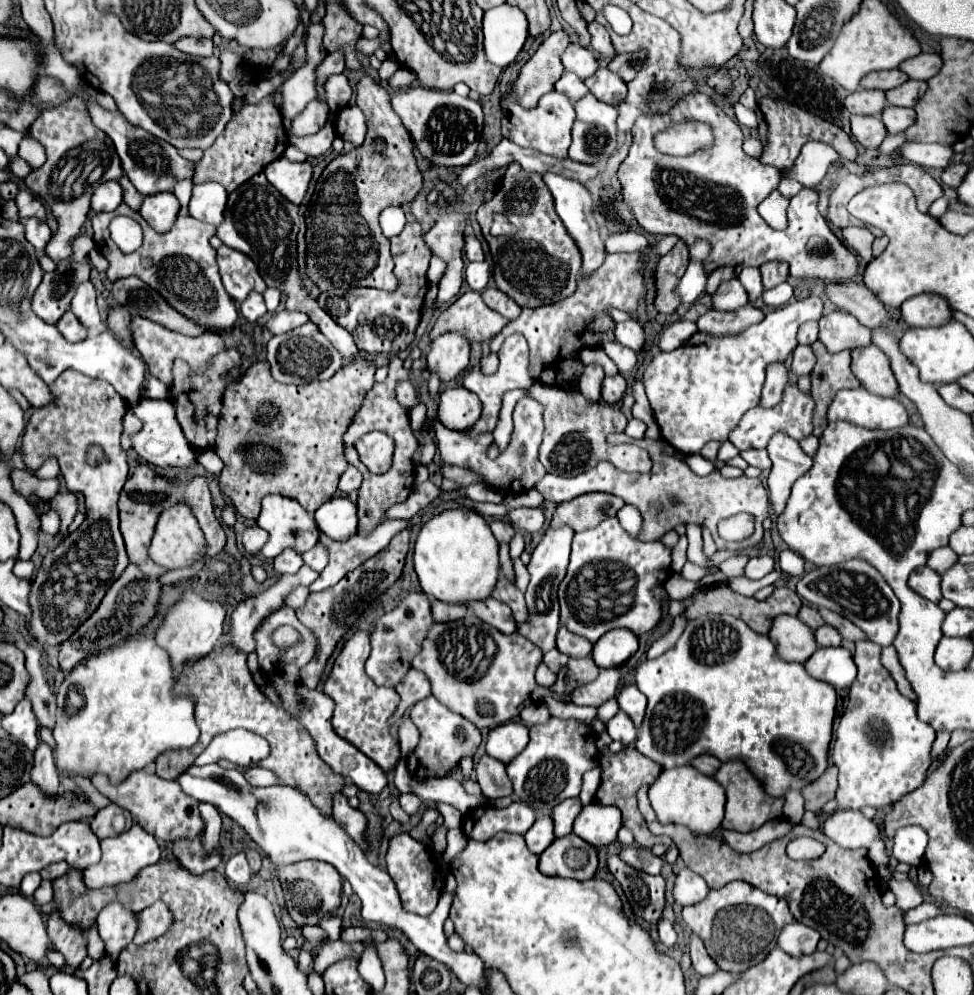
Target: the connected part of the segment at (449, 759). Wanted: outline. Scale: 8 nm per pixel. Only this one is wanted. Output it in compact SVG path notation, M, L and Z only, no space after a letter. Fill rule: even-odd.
M429 695L427 699L419 701L411 709L411 721L421 731L421 741L415 747L415 751L407 759L409 773L415 775L415 779L427 779L427 777L443 777L449 769L453 769L463 755L473 755L481 743L481 733L471 725L465 717L451 713L439 699Z

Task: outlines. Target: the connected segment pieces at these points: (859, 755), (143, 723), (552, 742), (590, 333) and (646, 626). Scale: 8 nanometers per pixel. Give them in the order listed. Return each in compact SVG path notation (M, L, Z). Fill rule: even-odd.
M871 641L855 643L857 679L849 691L849 705L841 715L831 759L839 769L839 809L887 807L919 789L931 767L935 729L919 721L915 703L903 697L889 671L881 665L881 649Z
M137 633L127 637L123 643L117 643L109 647L107 651L85 659L79 663L61 683L59 693L57 693L57 731L55 741L57 741L57 751L53 757L53 751L49 745L41 743L35 749L35 765L31 771L31 779L39 789L45 793L57 793L59 791L59 775L63 777L63 771L77 773L81 767L87 769L89 773L105 773L113 781L123 781L127 773L147 767L157 759L159 753L167 749L181 749L181 747L191 747L199 739L199 727L193 717L195 709L195 697L191 695L177 695L175 693L177 677L173 673L169 655L163 647L157 645L155 633ZM75 687L83 695L83 709L75 713L65 711L65 699L67 691Z
M551 717L545 725L531 727L529 737L527 747L507 765L507 775L519 801L537 811L551 811L559 801L577 797L583 773L599 765L599 751L595 747L597 733L585 723Z
M637 253L607 255L605 263L599 267L599 271L595 271L595 275L591 275L591 279L579 279L577 291L571 297L537 309L525 307L517 319L509 321L503 331L493 337L491 353L497 353L501 349L501 343L511 333L527 333L527 343L531 349L531 375L535 377L535 381L577 391L577 381L583 371L579 351L583 347L615 341L615 323L609 317L607 307L617 307L621 311L633 313L637 309L637 303L645 297L643 275L641 271L637 271L637 267Z
M617 517L603 519L597 527L575 533L571 563L567 567L567 575L559 585L559 603L561 603L561 625L565 625L571 633L587 637L589 641L597 641L611 629L627 627L635 635L649 633L661 619L661 603L655 595L655 587L663 585L671 571L671 549L663 541L637 541L621 529Z

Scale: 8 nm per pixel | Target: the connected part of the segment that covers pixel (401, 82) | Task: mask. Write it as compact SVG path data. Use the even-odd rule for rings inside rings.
M401 67L401 69L389 79L389 85L391 85L393 89L405 89L405 87L409 87L415 79L417 79L417 75L415 75L413 71Z

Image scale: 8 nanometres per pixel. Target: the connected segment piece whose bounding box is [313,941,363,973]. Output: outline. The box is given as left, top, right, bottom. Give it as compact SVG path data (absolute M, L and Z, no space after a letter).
M331 941L331 943L327 943L327 945L321 949L321 953L319 953L319 957L317 957L313 969L315 969L317 973L323 973L323 969L327 969L329 965L341 961L341 957L359 957L359 955L361 955L361 949L363 949L361 943Z

